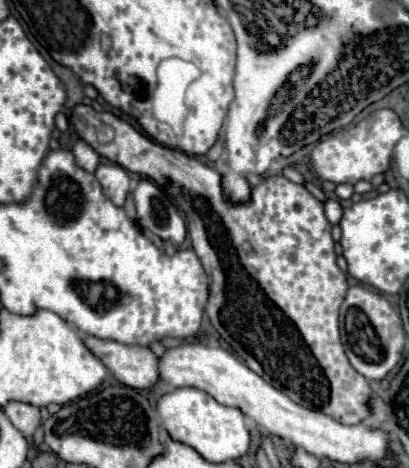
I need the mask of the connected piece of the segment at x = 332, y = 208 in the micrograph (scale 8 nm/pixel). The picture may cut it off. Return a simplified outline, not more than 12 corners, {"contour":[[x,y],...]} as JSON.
{"contour":[[337,200],[325,202],[325,216],[331,224],[339,224],[343,216]]}

